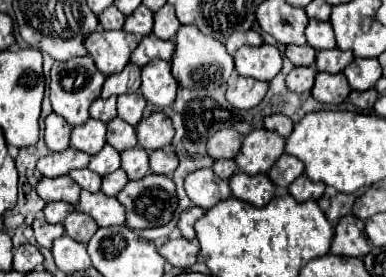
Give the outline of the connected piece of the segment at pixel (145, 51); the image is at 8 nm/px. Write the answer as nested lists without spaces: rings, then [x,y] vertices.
[[[151,33],[151,35],[145,35],[145,37],[141,39],[141,43],[137,45],[137,49],[135,49],[133,55],[131,55],[131,63],[143,67],[143,65],[147,65],[147,63],[153,61],[153,59],[171,61],[173,51],[175,51],[175,43],[173,43],[173,41],[157,39],[157,37]]]

